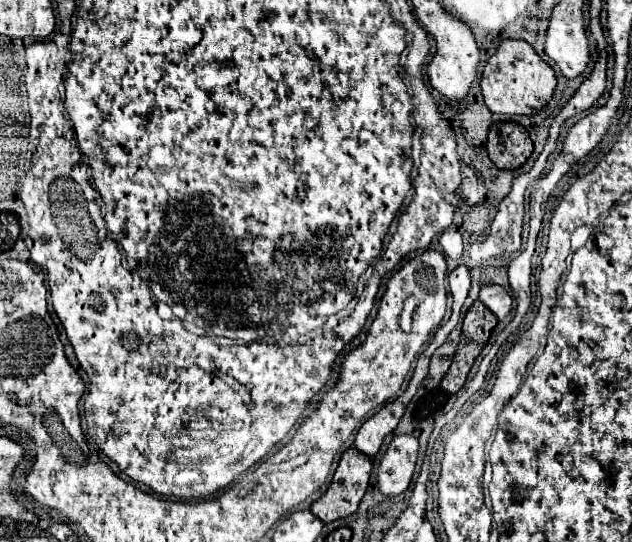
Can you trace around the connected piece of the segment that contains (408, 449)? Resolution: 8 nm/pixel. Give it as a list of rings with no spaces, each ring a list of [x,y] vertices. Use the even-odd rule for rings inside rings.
[[[399,435],[389,443],[381,465],[377,487],[383,495],[395,497],[403,493],[413,477],[417,463],[417,439],[413,435]]]

